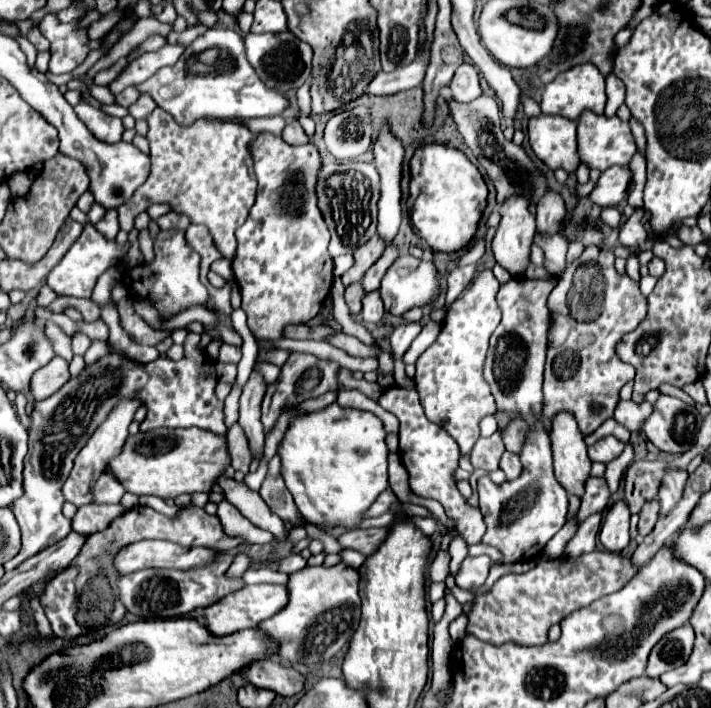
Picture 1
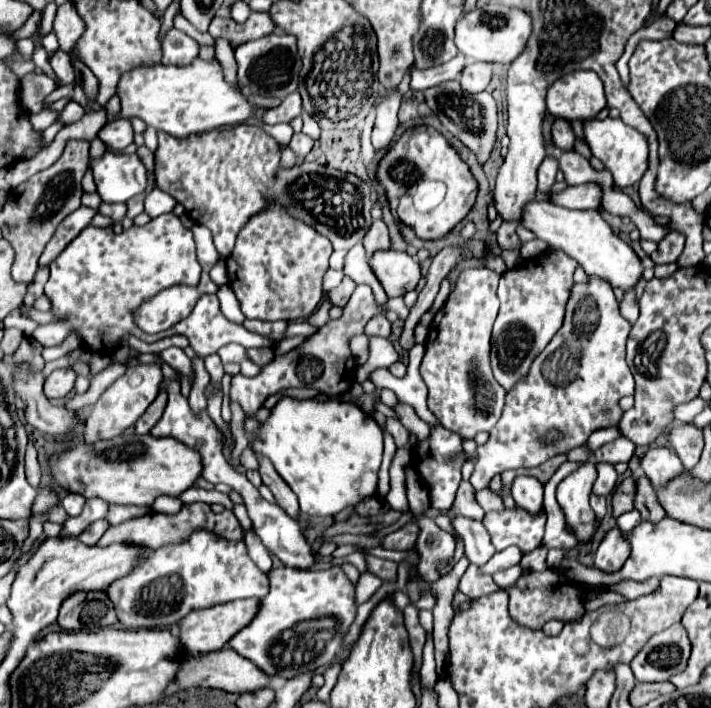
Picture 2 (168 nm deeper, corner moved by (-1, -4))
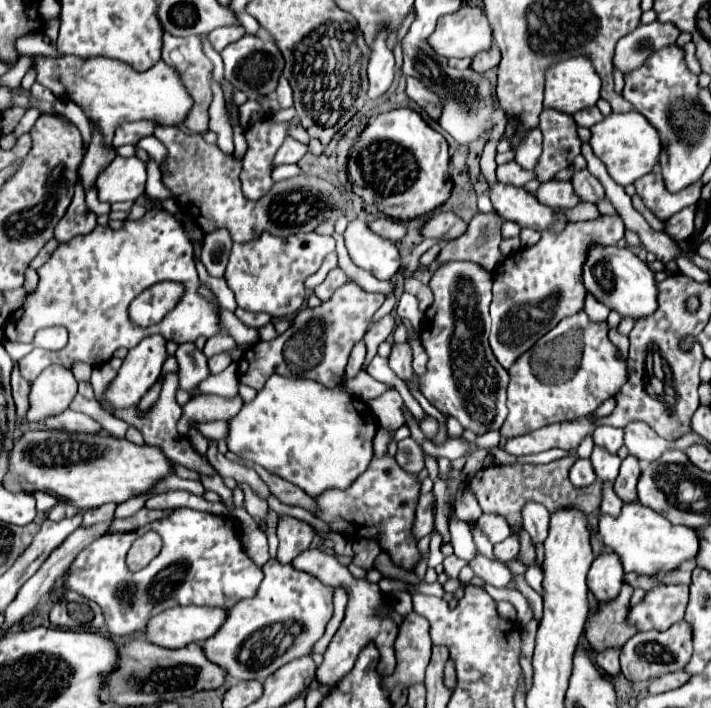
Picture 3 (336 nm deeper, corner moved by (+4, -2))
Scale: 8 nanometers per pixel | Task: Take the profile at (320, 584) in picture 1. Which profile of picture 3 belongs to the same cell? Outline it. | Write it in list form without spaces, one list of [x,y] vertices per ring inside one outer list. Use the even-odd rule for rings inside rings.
[[[269,560],[263,566],[263,582],[257,590],[255,598],[247,598],[237,602],[229,614],[225,624],[219,628],[219,632],[205,640],[203,652],[205,656],[227,670],[227,676],[231,680],[259,680],[265,682],[267,676],[271,676],[277,668],[283,664],[289,664],[289,660],[311,656],[315,642],[325,634],[325,626],[333,616],[333,588],[327,584],[321,584],[315,576],[295,570],[291,564],[281,564],[279,560]]]

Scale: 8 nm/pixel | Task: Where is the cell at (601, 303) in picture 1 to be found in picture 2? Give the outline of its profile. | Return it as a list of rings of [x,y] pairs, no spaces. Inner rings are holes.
[[[590,278],[590,284],[572,288],[562,328],[532,362],[528,374],[506,394],[502,418],[490,432],[488,442],[478,446],[480,458],[470,478],[474,490],[488,488],[492,476],[504,470],[540,466],[556,454],[566,454],[582,446],[592,432],[614,426],[622,418],[618,400],[634,394],[634,376],[626,364],[628,332],[630,322],[622,318],[608,282]],[[562,346],[572,354],[554,354]],[[554,426],[566,434],[566,442],[542,446],[540,436]]]

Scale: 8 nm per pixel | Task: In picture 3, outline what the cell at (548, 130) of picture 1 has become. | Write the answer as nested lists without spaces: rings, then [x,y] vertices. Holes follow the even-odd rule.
[[[587,168],[575,170],[575,172],[573,172],[573,178],[571,178],[571,184],[573,184],[577,196],[579,196],[583,202],[593,202],[593,204],[597,204],[597,202],[601,202],[601,200],[607,198],[601,182],[599,182]]]

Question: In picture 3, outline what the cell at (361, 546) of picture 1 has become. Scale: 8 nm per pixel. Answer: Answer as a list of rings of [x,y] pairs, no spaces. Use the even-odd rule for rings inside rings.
[[[433,492],[419,496],[417,502],[417,514],[415,514],[415,522],[413,522],[413,536],[419,540],[423,536],[427,536],[433,530],[433,512],[431,512],[431,504],[433,504]]]

